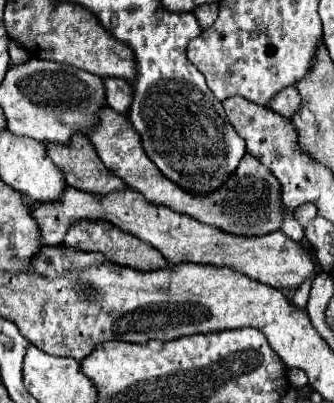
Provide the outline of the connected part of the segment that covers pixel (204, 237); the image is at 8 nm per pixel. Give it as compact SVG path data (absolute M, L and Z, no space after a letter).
M68 186L62 192L60 200L34 204L30 208L30 214L38 224L40 242L46 246L60 246L68 228L78 220L106 220L116 224L120 230L130 232L136 238L142 238L144 242L154 246L170 264L196 262L210 266L228 266L278 290L284 288L296 290L296 286L300 286L306 278L318 274L312 254L302 244L280 234L280 230L256 238L240 238L234 234L224 234L220 228L202 224L188 214L184 216L166 206L156 206L148 202L140 192L136 192L130 186L106 196L88 194L76 190L74 186Z

